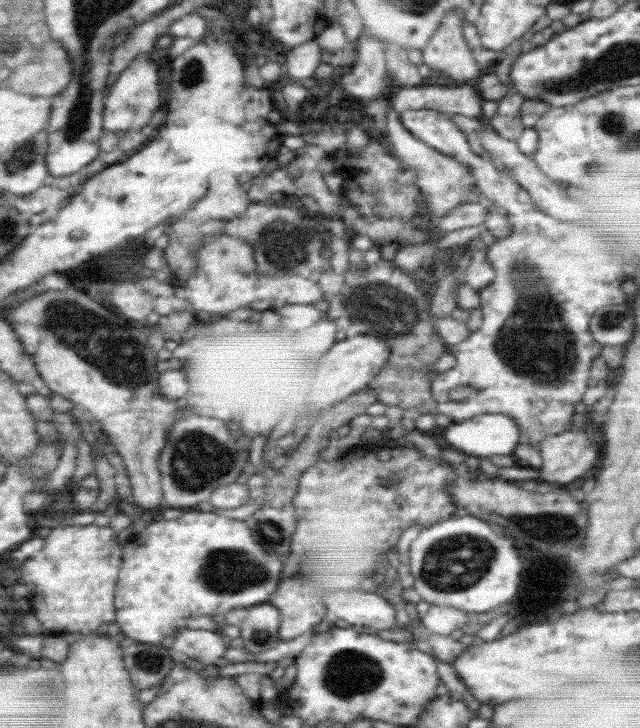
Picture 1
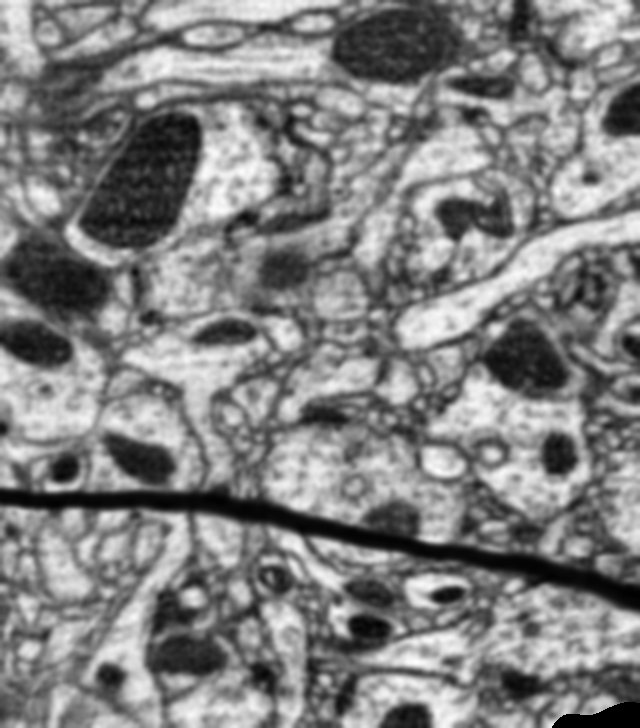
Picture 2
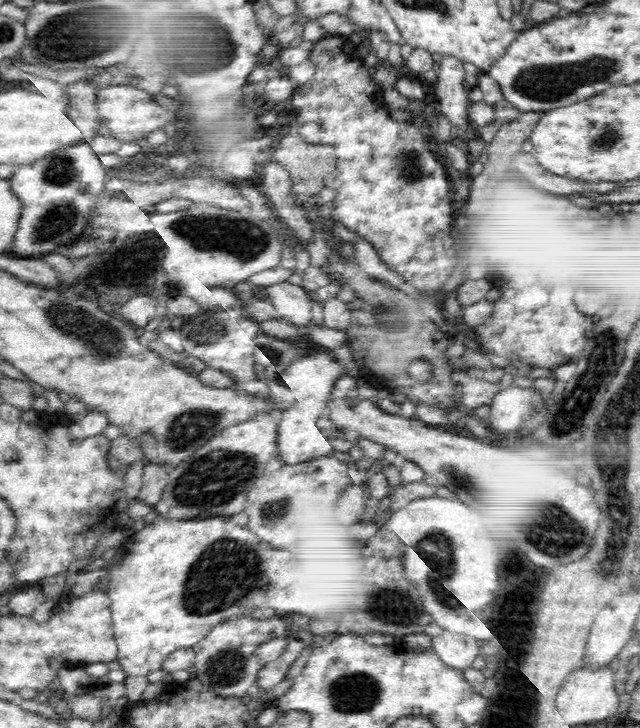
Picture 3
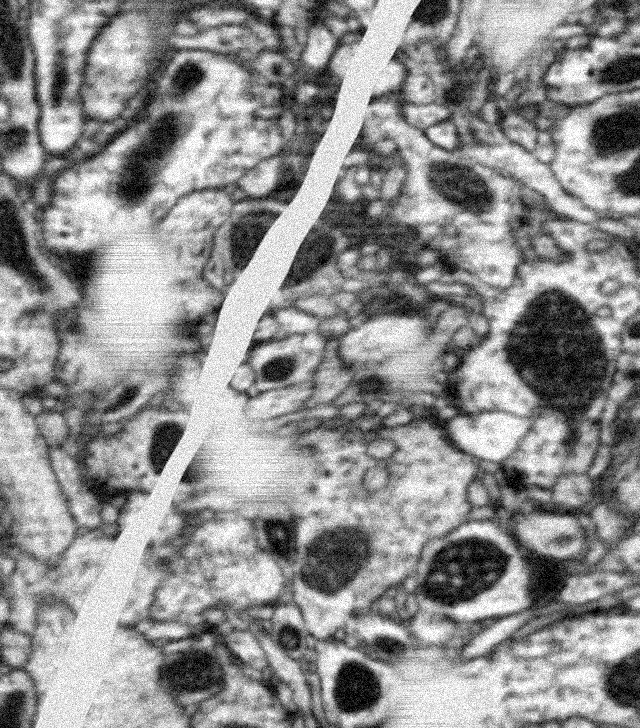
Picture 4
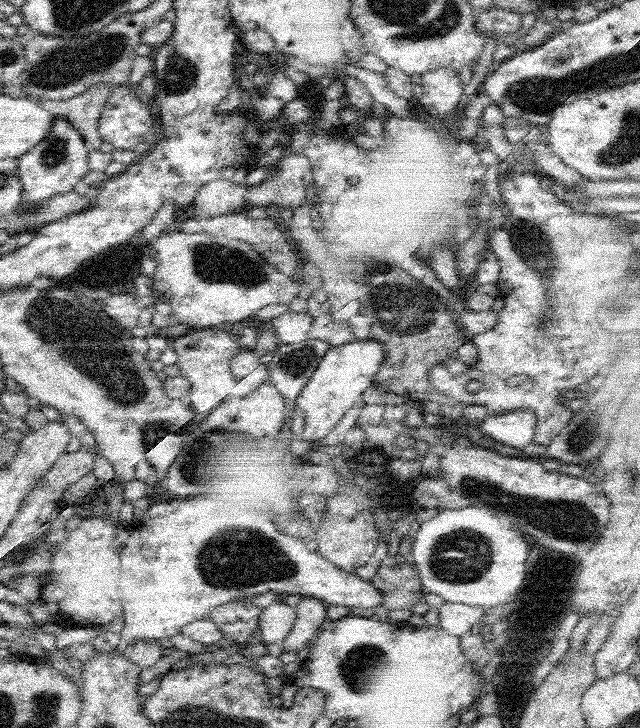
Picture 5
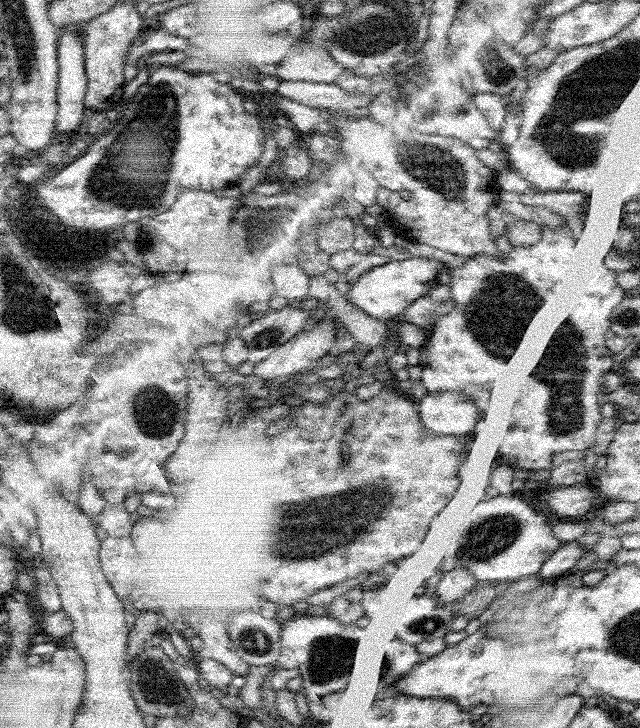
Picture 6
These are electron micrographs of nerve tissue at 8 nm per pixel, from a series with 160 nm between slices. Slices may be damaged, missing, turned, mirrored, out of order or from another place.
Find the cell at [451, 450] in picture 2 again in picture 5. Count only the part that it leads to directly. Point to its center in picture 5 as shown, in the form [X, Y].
[516, 429]

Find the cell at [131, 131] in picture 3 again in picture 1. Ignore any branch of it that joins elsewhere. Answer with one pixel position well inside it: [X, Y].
[133, 98]

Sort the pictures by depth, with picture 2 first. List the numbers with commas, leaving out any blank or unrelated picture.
2, 6, 4, 1, 5, 3

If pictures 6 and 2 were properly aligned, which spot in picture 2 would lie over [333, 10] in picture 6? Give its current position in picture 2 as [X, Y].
[359, 28]

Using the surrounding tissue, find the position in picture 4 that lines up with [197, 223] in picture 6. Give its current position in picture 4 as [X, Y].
[193, 229]

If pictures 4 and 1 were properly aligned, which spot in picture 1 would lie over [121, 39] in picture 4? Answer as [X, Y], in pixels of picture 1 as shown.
[138, 49]

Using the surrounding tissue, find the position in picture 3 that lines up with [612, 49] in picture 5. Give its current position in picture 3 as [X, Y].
[604, 43]

